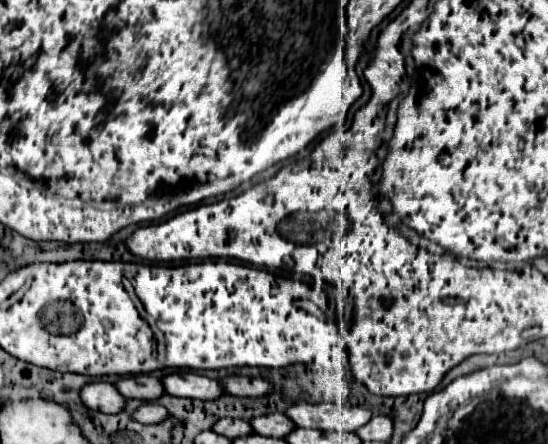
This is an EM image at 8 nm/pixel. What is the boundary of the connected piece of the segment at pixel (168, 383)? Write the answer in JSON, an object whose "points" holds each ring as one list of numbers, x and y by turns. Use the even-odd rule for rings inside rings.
{"points":[[181,371,181,373,171,373,161,379,165,393,173,397,189,397,189,399,211,399,219,397,223,389,219,389,219,381,191,373,191,371]]}

